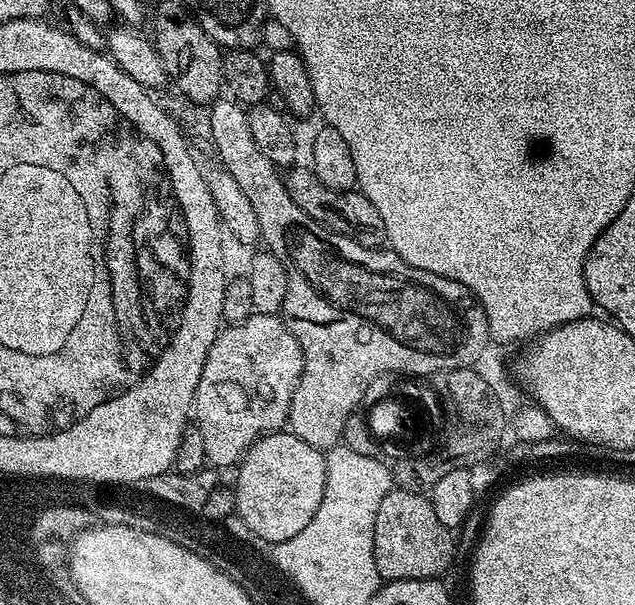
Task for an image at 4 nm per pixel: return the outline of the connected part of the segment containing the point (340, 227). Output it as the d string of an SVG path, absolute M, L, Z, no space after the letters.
M302 164L296 165L294 168L288 169L285 174L289 196L293 200L293 204L297 204L297 208L301 208L301 212L305 212L310 218L316 218L333 232L355 238L362 246L379 248L387 242L385 220L381 220L377 208L373 208L373 204L369 204L369 200L363 193L355 188L350 190L325 188L325 184L321 184L321 180L317 180L314 170L306 165L303 166Z

